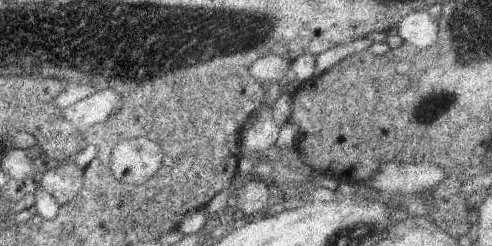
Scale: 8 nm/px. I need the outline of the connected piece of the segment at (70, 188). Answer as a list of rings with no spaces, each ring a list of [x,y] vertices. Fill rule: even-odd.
[[[67,160],[57,167],[47,169],[36,183],[46,193],[50,193],[58,205],[67,207],[80,193],[80,187],[84,183],[84,167],[80,169],[77,163]]]

